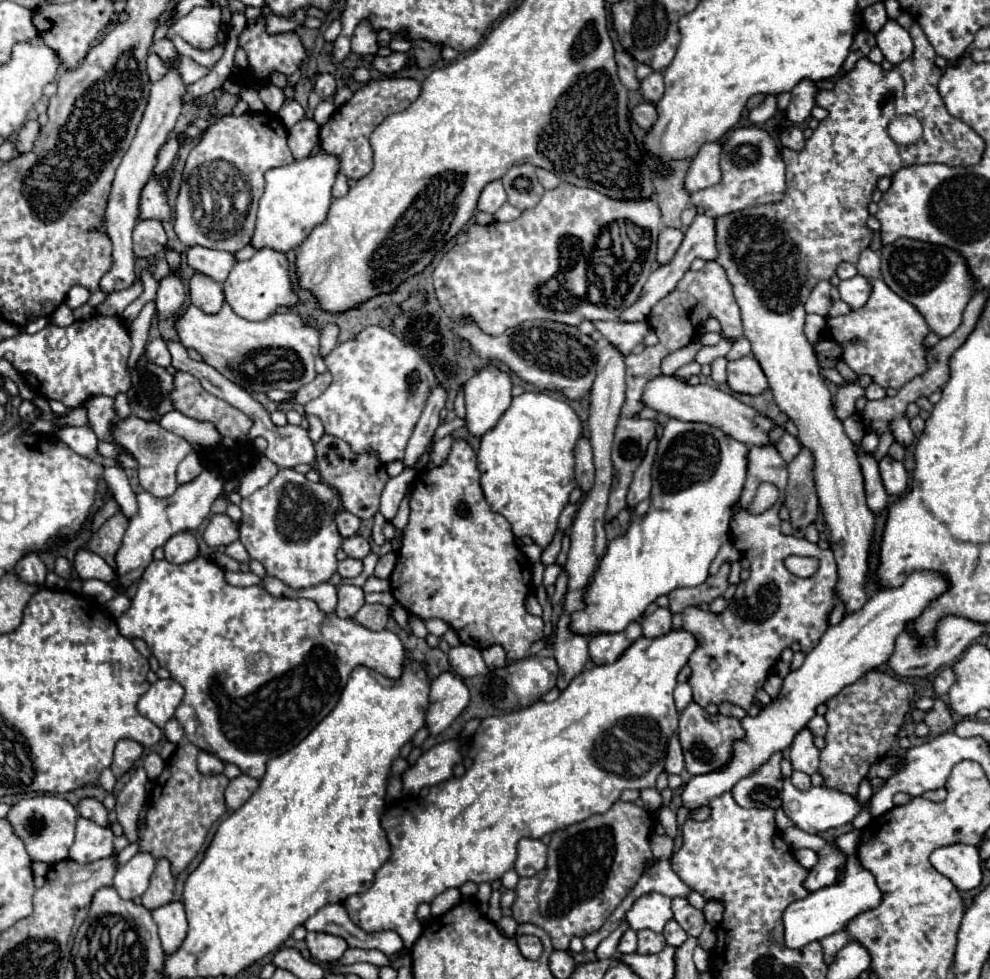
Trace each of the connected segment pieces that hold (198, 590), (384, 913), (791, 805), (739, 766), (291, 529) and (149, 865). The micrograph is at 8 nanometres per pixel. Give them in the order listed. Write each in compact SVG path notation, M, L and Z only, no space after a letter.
M198 555L196 559L192 561L186 561L182 565L174 565L174 563L168 563L168 561L152 561L140 583L138 583L138 591L132 599L132 605L130 609L118 619L118 629L124 637L132 639L132 637L140 637L146 641L146 645L150 647L152 655L158 659L160 667L168 669L172 679L178 681L186 693L184 693L184 699L182 703L178 705L176 709L176 721L184 727L184 733L186 733L186 739L190 743L194 743L200 751L206 751L214 757L218 757L220 761L224 763L232 763L236 767L240 767L240 771L244 775L250 775L254 779L260 779L266 771L266 763L268 759L272 757L278 757L286 751L290 751L294 745L298 745L316 725L318 721L322 721L332 709L334 705L338 703L338 697L348 681L348 675L354 667L358 665L364 665L364 667L370 667L386 677L400 677L402 669L404 669L404 645L402 641L388 629L382 629L382 631L370 631L366 629L364 625L356 623L354 619L340 619L336 613L322 613L322 609L312 601L312 599L302 599L302 597L296 597L296 599L288 599L288 597L272 597L270 593L266 593L264 587L258 587L258 585L252 585L252 587L234 587L230 583L226 583L224 579L224 569L218 567L214 561L206 559L204 555Z
M680 629L680 631L670 631L658 639L648 639L648 637L640 637L638 641L634 641L624 655L612 663L612 665L596 665L592 669L586 669L584 673L580 673L578 677L572 679L572 683L566 687L566 691L560 693L560 697L552 703L544 703L544 701L536 701L528 707L518 709L518 711L511 711L506 714L498 715L498 717L486 717L482 719L478 731L472 737L470 743L470 771L466 769L466 773L462 777L452 777L450 781L442 781L438 785L432 785L428 795L422 799L412 799L412 801L404 801L396 807L390 807L384 817L382 817L382 827L388 835L390 841L390 849L392 855L388 857L388 861L378 869L374 885L360 895L352 895L348 897L342 905L348 911L350 919L362 927L368 933L374 931L396 931L402 941L404 947L410 949L414 945L414 941L420 937L423 927L416 917L416 910L420 903L430 903L436 895L440 895L444 889L450 887L462 887L466 881L474 881L474 883L482 883L482 881L496 881L500 879L506 871L514 869L514 849L518 845L518 841L522 837L532 837L532 839L542 839L542 835L546 833L554 833L556 829L564 829L568 825L574 825L578 821L584 821L596 813L606 813L614 801L620 799L620 793L624 789L648 789L648 787L656 787L656 779L660 773L664 773L664 761L666 761L666 747L670 737L674 735L674 731L678 729L678 711L674 707L674 699L672 699L672 691L676 687L676 675L680 673L680 669L688 663L690 653L696 649L696 639Z
M786 779L784 781L784 793L782 793L782 809L784 809L786 817L790 817L790 821L794 821L794 825L798 829L818 835L818 833L822 833L826 829L850 823L858 815L862 805L852 795L840 793L840 791L834 791L834 789L826 789L826 787L810 787L808 791L798 791Z
M914 571L900 587L880 589L866 601L866 605L858 613L852 613L850 617L844 617L842 623L828 627L820 643L806 655L804 665L786 675L780 697L772 701L772 705L764 707L758 717L746 715L742 719L746 739L734 743L734 757L730 759L730 763L722 771L696 775L688 781L682 793L684 805L688 809L708 805L712 797L730 791L742 777L758 769L772 753L788 749L794 735L804 729L806 723L816 715L816 707L820 703L826 703L846 685L864 677L866 671L876 669L890 659L896 637L904 633L908 625L912 625L934 599L946 593L948 585L948 577L940 571Z
M280 469L266 487L242 499L240 541L250 557L264 565L268 575L292 589L306 589L330 581L338 567L336 551L342 543L334 523L338 507L340 497L326 483L310 483L294 469Z
M136 853L126 865L122 865L114 875L114 889L122 899L140 897L150 883L154 871L154 857L148 853Z

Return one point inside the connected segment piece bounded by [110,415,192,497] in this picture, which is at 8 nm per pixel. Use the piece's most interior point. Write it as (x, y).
(158, 452)

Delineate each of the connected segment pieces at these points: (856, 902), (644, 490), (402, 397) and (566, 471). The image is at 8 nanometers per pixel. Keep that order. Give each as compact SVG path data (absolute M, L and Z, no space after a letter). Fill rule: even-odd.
M846 857L846 877L842 883L824 887L816 893L810 893L804 899L798 899L790 903L782 913L782 925L784 925L784 945L788 949L800 949L812 941L820 941L836 931L842 931L848 921L852 921L858 913L878 907L882 901L882 893L872 877L870 871L866 871L858 857Z
M652 439L646 451L646 457L642 459L640 467L634 473L630 491L628 491L628 505L634 507L636 503L640 503L642 499L646 499L650 495L650 471L652 471L652 461L656 455L656 447L658 447L658 439Z
M376 325L366 327L354 341L340 343L324 357L324 363L332 373L332 383L320 397L304 405L306 413L316 415L322 421L324 431L346 441L354 453L376 453L376 457L386 465L392 461L402 461L414 425L426 405L430 391L436 387L432 367L410 345L404 345L396 335Z
M532 391L514 397L498 425L482 437L478 451L478 469L482 473L482 491L492 509L504 515L516 537L532 537L536 545L546 547L554 533L558 517L568 503L568 495L574 489L574 445L582 435L578 415L572 411L568 400L559 392Z

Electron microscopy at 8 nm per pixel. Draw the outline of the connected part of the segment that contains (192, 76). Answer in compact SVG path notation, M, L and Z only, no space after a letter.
M180 57L178 69L180 69L182 79L184 79L184 83L186 83L186 85L196 83L198 79L202 79L202 77L206 77L206 75L210 73L210 69L208 69L208 67L198 65L198 63L196 63L194 59L190 59L190 57Z

